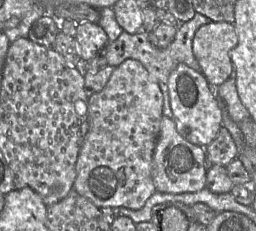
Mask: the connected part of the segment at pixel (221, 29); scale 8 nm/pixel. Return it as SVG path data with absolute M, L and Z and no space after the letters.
M210 22L195 33L193 54L201 73L212 87L224 83L233 71L231 50L238 43L235 26L228 22Z

